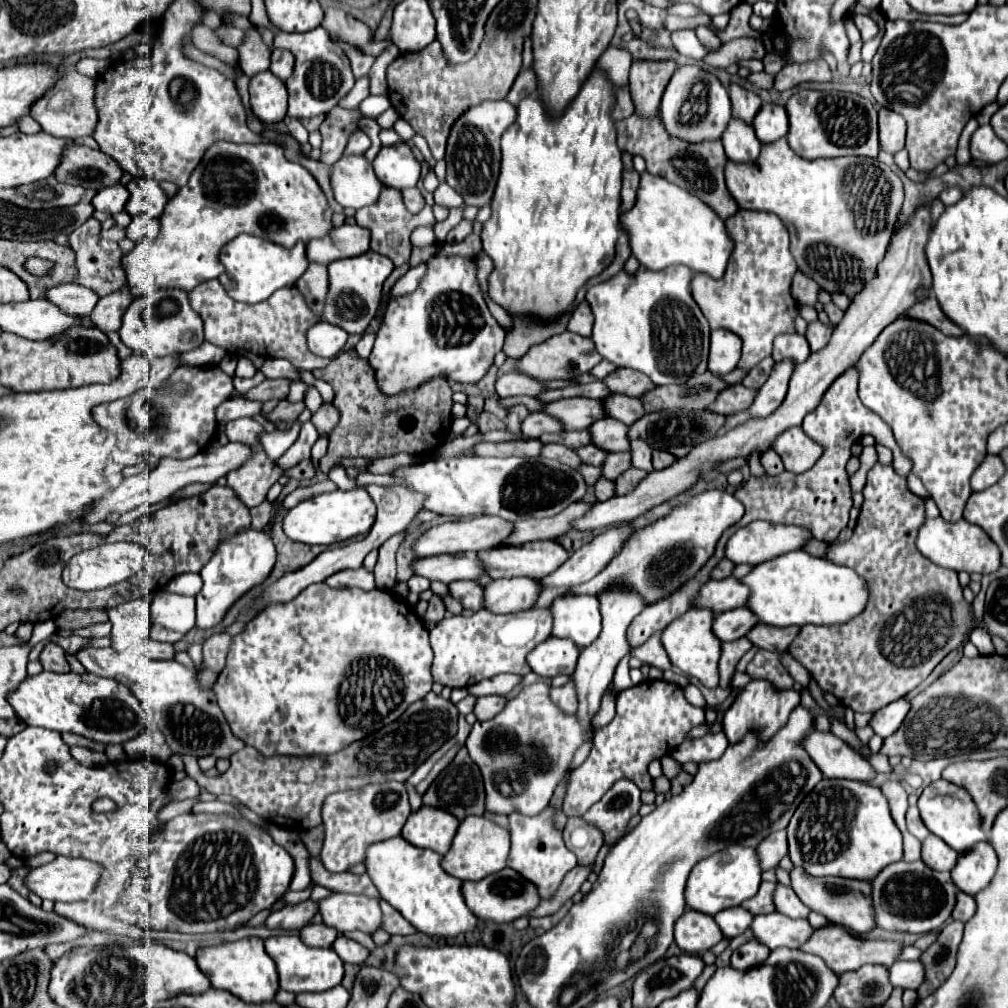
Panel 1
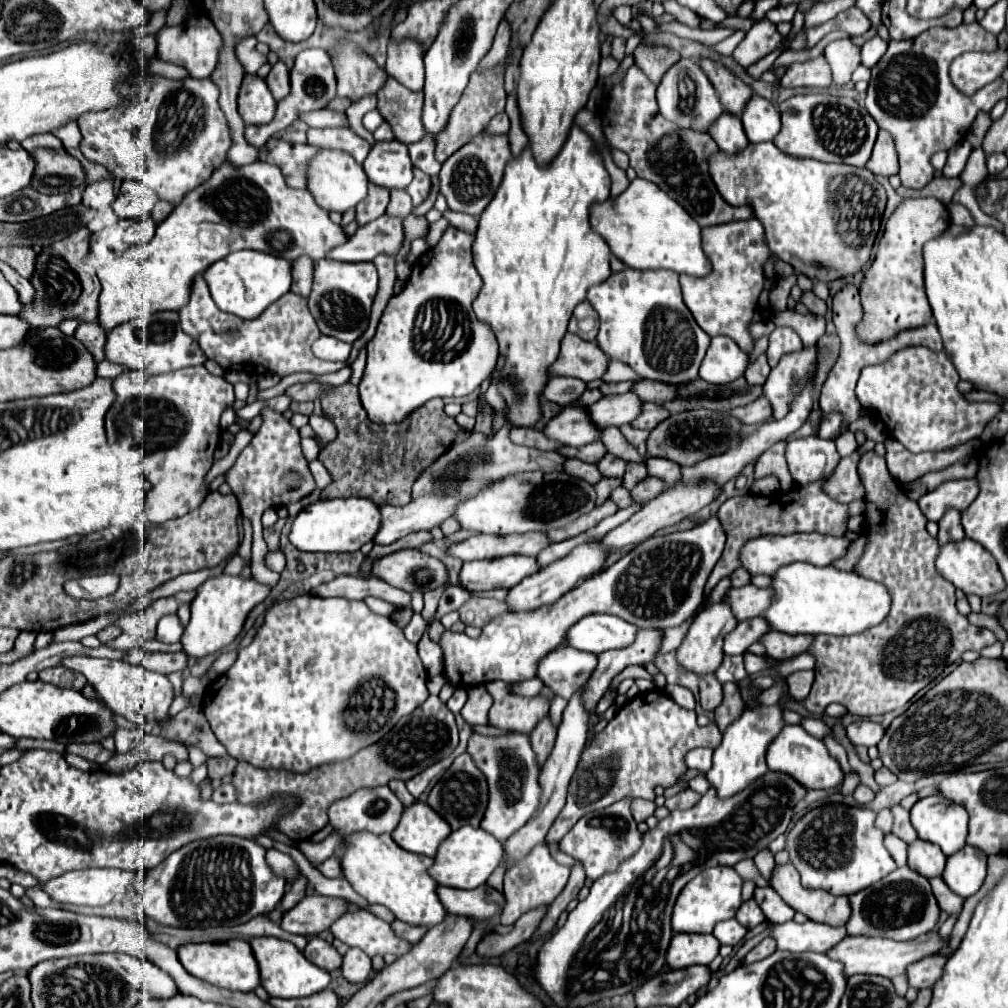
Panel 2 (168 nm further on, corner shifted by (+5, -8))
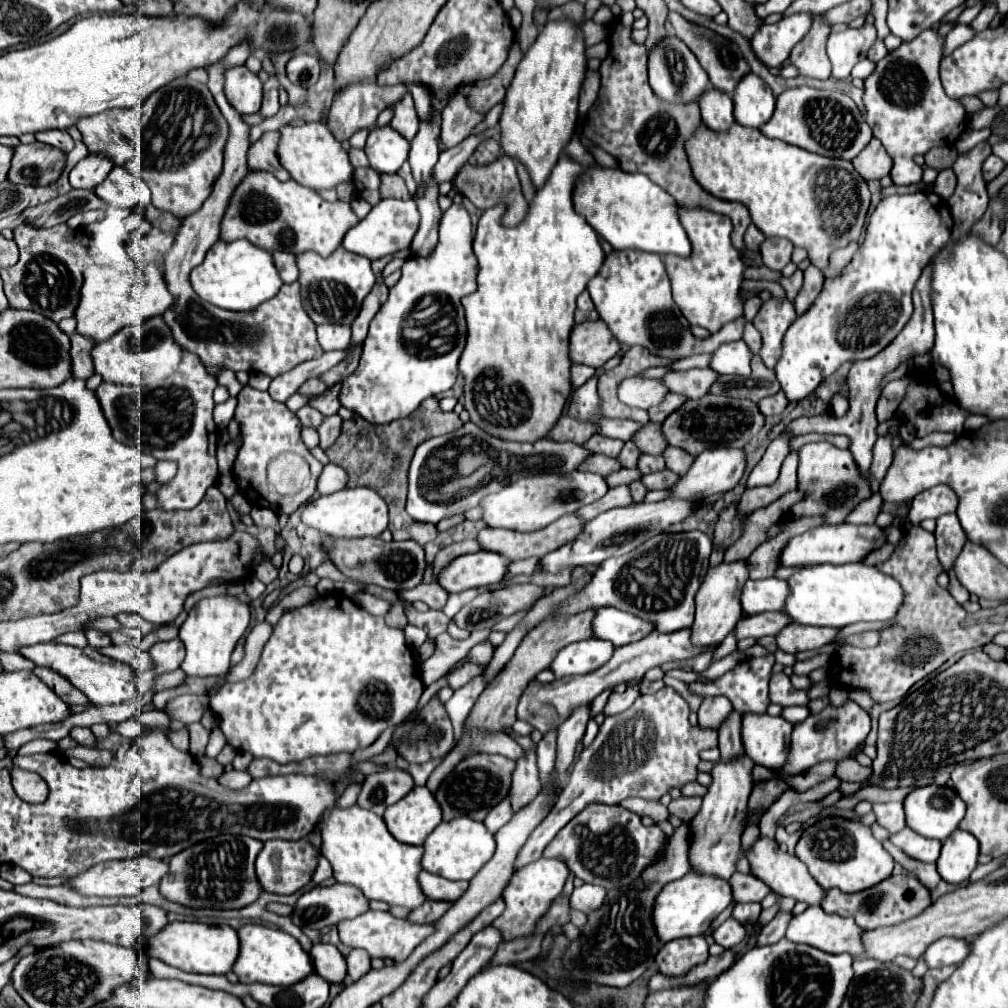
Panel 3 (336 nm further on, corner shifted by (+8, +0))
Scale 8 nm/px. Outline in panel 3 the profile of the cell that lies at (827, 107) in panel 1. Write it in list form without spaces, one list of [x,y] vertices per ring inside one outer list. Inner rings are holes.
[[[795,87],[783,91],[775,99],[775,113],[771,121],[761,125],[761,133],[773,139],[783,139],[789,145],[797,145],[805,151],[851,161],[871,141],[873,133],[857,109],[855,101],[839,91],[821,91],[811,87]]]

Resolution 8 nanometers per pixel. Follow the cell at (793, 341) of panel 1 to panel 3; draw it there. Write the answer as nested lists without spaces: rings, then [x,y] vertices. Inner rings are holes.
[[[771,297],[769,301],[765,301],[757,313],[757,317],[753,319],[753,325],[757,327],[757,331],[763,337],[763,345],[761,345],[761,359],[763,363],[773,369],[781,357],[781,343],[783,343],[783,335],[789,329],[789,325],[795,321],[795,307],[793,301],[789,301],[787,297]]]

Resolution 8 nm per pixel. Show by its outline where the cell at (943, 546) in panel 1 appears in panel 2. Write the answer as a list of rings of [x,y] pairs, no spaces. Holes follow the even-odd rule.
[[[964,537],[962,541],[948,541],[944,545],[940,545],[938,557],[936,557],[936,569],[938,573],[942,573],[942,577],[946,577],[950,583],[954,583],[958,589],[962,589],[966,595],[974,593],[978,597],[986,597],[986,595],[994,595],[998,591],[1002,591],[1006,587],[1004,577],[998,569],[998,563],[994,561],[994,557],[976,541]]]

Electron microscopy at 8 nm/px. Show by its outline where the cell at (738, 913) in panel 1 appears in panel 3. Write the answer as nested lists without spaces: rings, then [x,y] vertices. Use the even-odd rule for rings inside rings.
[[[729,917],[727,921],[723,921],[715,931],[713,931],[713,939],[717,945],[721,945],[723,949],[731,949],[735,945],[739,945],[745,939],[745,927],[735,921],[733,917]]]

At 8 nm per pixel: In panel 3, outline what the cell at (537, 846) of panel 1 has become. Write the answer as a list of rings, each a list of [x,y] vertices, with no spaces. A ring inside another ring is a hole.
[[[545,857],[519,869],[511,877],[511,883],[503,891],[507,907],[505,907],[503,915],[491,923],[491,927],[499,927],[503,943],[519,939],[519,937],[529,937],[535,933],[535,927],[537,927],[539,919],[543,919],[543,913],[547,913],[547,909],[551,907],[551,901],[561,895],[567,877],[569,877],[569,869],[563,861],[545,859]]]

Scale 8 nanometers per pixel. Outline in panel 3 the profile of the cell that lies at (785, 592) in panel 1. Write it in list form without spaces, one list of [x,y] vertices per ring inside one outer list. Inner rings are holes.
[[[845,563],[845,565],[811,565],[797,571],[789,581],[791,595],[785,613],[803,625],[817,627],[845,627],[857,621],[887,621],[893,619],[903,605],[903,589],[893,579],[873,565]]]

